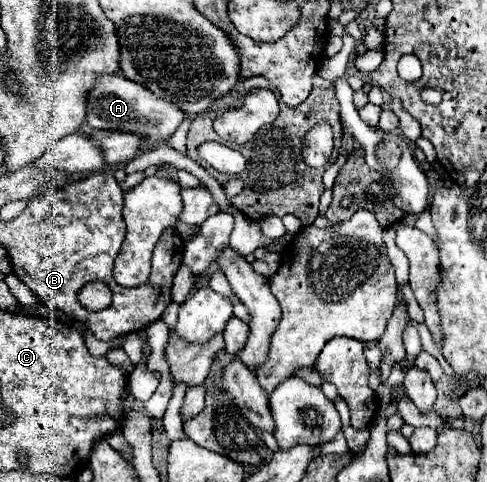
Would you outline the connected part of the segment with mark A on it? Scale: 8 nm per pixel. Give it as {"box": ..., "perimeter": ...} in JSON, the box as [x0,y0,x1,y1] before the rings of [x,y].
{"box":[86,73,186,143],"perimeter":[[[120,73],[100,75],[94,89],[90,89],[88,97],[86,97],[86,125],[88,127],[142,133],[146,137],[146,141],[150,141],[150,143],[160,143],[160,141],[168,139],[176,131],[176,127],[182,123],[184,117],[186,117],[186,113],[180,111],[176,105],[156,97],[146,87],[126,79]]]}

